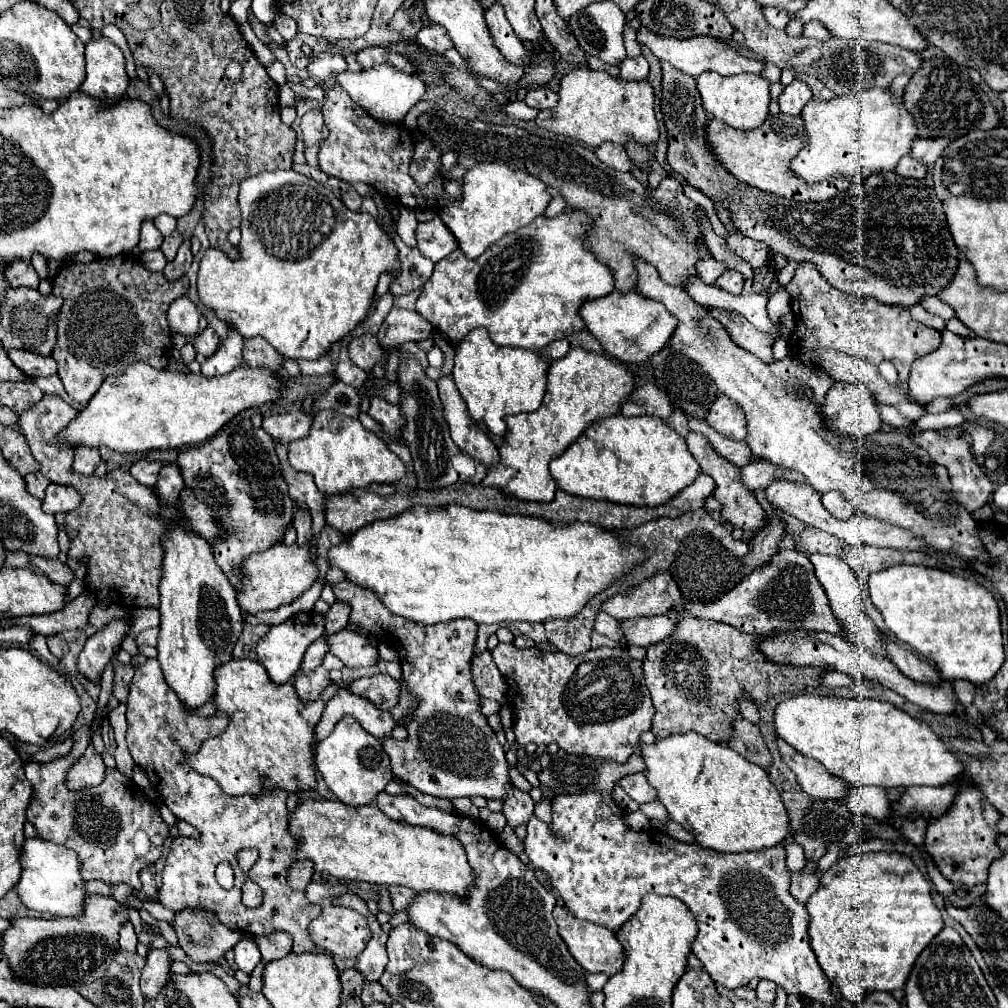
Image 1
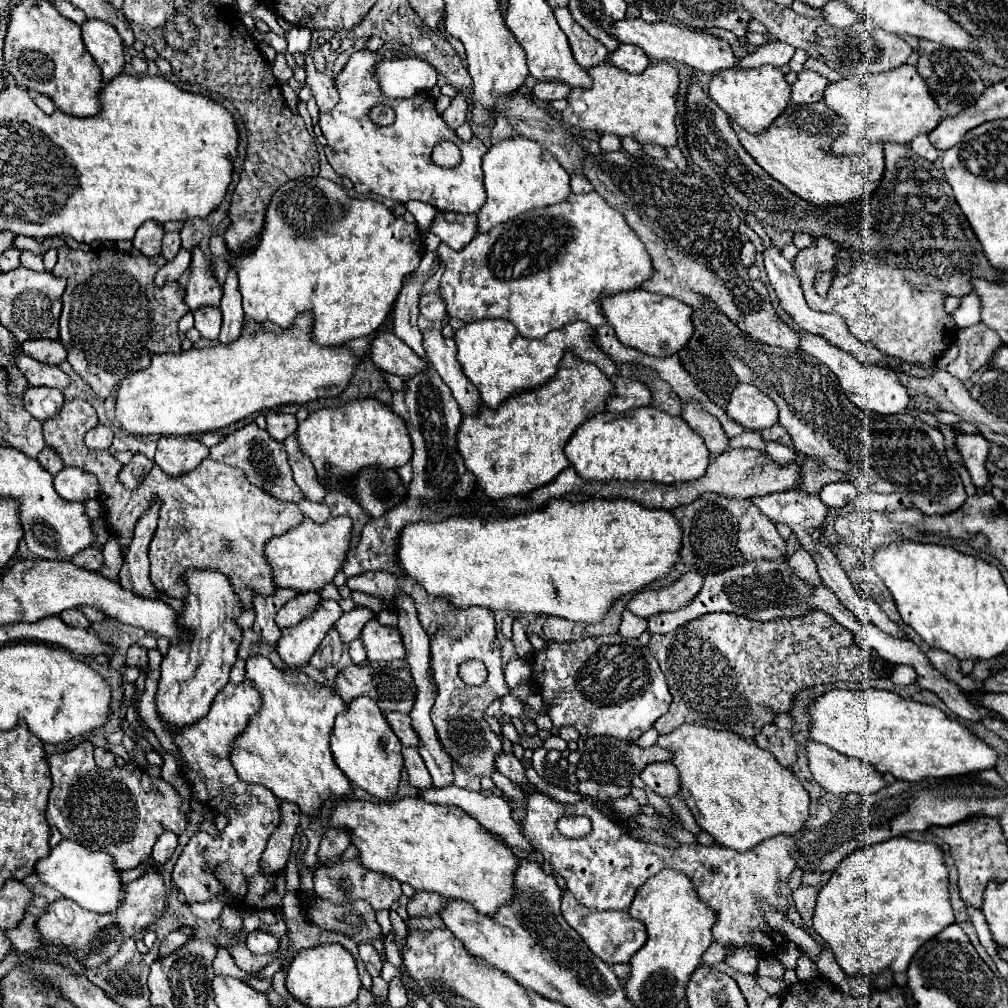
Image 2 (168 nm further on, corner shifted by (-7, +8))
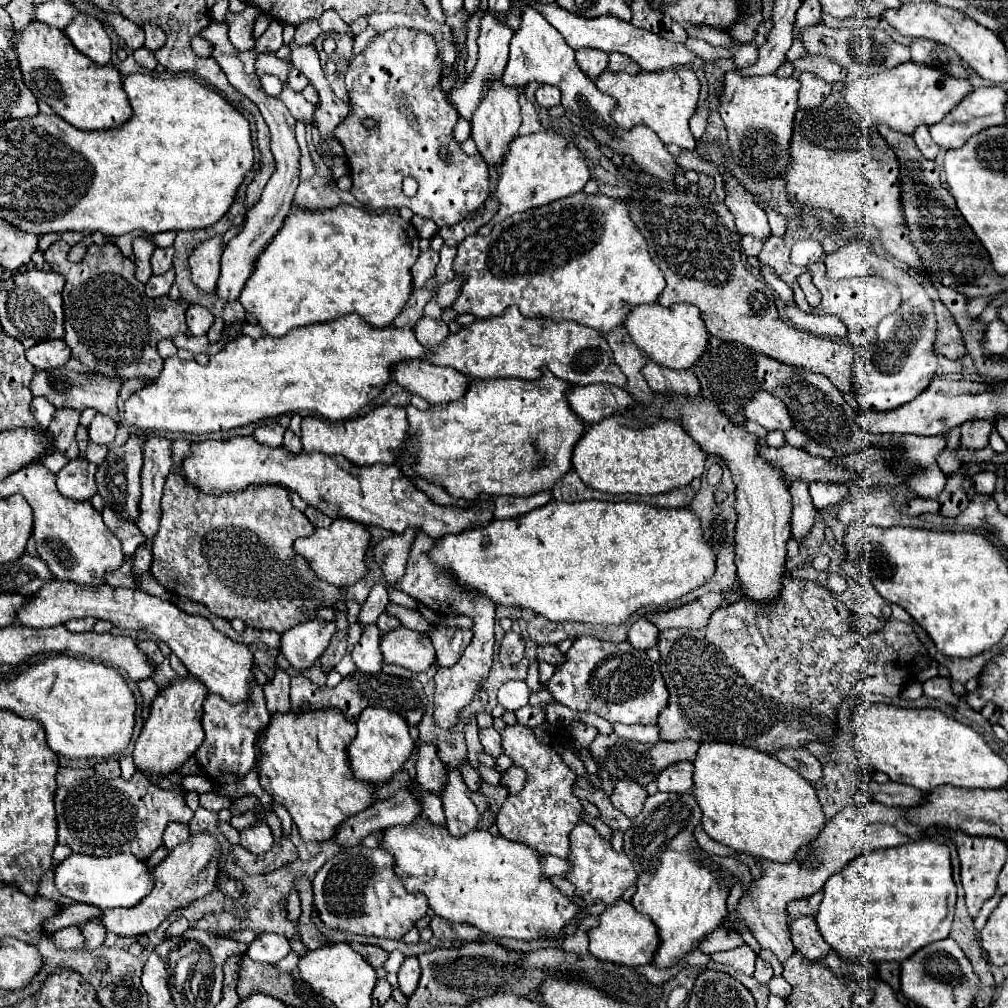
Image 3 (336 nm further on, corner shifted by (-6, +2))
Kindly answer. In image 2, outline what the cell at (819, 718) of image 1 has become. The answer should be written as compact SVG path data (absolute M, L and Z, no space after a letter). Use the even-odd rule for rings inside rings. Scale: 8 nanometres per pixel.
M864 688L864 690L828 690L822 696L816 696L806 708L810 718L810 738L822 742L844 756L856 758L864 764L870 764L880 774L892 774L896 780L918 782L924 778L948 778L962 776L970 772L980 772L994 768L996 754L982 740L978 740L964 724L950 720L942 710L926 706L914 700L906 700L894 692Z

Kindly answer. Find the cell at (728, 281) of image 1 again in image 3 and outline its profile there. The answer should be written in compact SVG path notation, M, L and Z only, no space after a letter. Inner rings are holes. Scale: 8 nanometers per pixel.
M747 234L747 236L743 236L741 246L743 246L745 256L757 256L761 252L761 248L763 248L763 242L759 238L753 238L753 236Z

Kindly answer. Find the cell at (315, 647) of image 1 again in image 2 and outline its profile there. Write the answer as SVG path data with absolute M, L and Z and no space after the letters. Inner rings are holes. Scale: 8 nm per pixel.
M360 606L360 608L356 608L356 610L348 612L348 614L342 614L334 628L336 628L340 640L346 644L346 642L356 640L356 638L360 636L362 626L364 626L370 618L374 618L374 612L368 610L368 608L362 608L362 606Z

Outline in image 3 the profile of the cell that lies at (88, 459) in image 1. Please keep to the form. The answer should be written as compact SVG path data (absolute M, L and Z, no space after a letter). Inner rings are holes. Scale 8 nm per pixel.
M97 412L97 416L93 418L93 422L89 426L89 438L97 444L109 444L109 442L113 442L115 432L117 432L117 424L109 416Z

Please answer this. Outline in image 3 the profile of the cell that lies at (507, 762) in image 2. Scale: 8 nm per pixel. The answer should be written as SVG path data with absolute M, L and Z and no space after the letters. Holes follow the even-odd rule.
M481 728L479 730L479 740L481 740L481 746L483 750L489 754L489 756L499 756L503 752L501 748L501 738L499 738L499 732L495 728Z

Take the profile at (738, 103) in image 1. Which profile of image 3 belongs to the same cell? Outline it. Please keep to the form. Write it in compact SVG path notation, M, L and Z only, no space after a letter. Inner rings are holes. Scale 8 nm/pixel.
M735 70L725 74L725 90L719 96L719 114L729 136L729 152L735 166L751 178L753 184L779 180L789 168L789 138L793 136L793 118L799 108L797 78L755 76L743 78Z

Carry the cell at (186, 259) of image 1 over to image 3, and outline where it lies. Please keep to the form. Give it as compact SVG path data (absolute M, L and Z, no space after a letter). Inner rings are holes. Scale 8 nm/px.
M169 270L169 272L161 274L161 276L151 276L149 282L145 284L145 294L147 294L149 298L165 296L165 294L169 292L173 280L175 280L175 272L173 272L173 270Z

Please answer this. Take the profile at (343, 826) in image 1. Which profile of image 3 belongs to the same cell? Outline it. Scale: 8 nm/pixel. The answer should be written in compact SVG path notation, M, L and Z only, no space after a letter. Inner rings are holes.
M421 816L411 826L387 828L381 846L395 858L395 872L409 892L423 892L437 916L463 922L499 938L551 940L561 938L565 926L583 912L541 870L543 854L521 842L473 830L461 838L437 828Z

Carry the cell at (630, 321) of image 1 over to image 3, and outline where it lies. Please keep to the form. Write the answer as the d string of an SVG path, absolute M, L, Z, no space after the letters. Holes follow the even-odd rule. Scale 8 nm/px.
M657 302L641 304L631 308L631 314L625 318L625 326L635 346L639 346L657 364L675 370L689 370L709 344L709 332L705 330L701 312L691 304L675 304L673 308L663 308Z

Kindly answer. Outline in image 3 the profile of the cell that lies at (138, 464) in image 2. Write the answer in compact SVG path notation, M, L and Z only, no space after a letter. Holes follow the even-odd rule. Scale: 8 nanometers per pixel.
M131 434L129 440L119 446L119 448L109 448L105 460L99 464L95 482L97 482L97 492L105 500L105 504L123 520L127 522L137 522L139 518L139 502L141 502L141 444L145 442L143 434Z

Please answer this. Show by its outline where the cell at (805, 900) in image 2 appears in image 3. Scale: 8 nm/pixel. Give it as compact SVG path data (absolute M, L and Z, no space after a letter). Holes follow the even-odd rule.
M803 916L795 922L791 922L789 928L791 928L793 946L803 958L823 960L831 952L831 946L825 942L825 938L821 936L821 932L811 916Z

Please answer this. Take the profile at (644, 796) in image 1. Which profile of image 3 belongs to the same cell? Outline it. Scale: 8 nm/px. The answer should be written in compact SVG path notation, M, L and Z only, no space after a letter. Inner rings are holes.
M677 762L669 768L665 768L657 778L657 786L661 792L691 792L693 764L691 762Z

